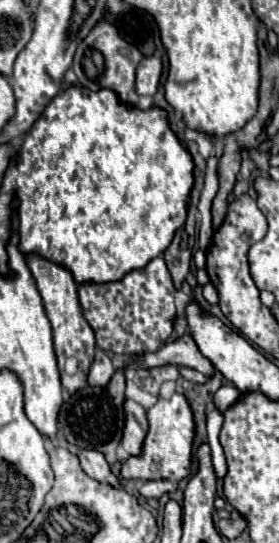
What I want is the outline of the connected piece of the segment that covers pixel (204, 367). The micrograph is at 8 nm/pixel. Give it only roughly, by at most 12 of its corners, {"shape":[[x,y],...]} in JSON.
{"shape":[[191,335],[169,341],[155,353],[139,355],[137,367],[183,365],[213,375]]}

